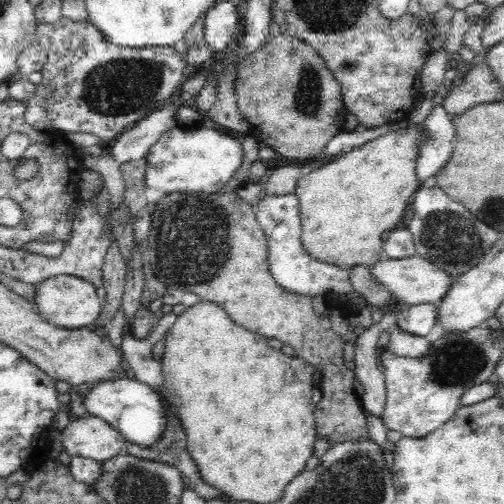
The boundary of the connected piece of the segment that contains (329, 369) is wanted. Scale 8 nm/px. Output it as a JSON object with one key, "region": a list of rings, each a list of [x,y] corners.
{"region":[[[234,191],[227,195],[184,192],[166,194],[156,203],[151,215],[154,230],[147,240],[149,247],[146,261],[153,274],[166,287],[192,292],[198,296],[199,301],[222,306],[237,325],[264,339],[276,339],[291,346],[299,358],[321,372],[321,379],[316,385],[321,391],[322,399],[314,412],[317,438],[326,440],[328,446],[342,444],[343,441],[369,440],[368,417],[360,405],[358,395],[352,389],[355,378],[346,366],[349,361],[342,353],[345,342],[332,330],[330,317],[316,312],[312,296],[289,292],[272,277],[268,265],[268,237],[255,215],[254,208],[237,197]]]}

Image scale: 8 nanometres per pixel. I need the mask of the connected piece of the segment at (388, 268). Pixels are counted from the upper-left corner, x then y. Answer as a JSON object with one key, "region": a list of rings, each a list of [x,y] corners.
{"region":[[[418,253],[403,259],[386,258],[386,262],[380,261],[379,264],[372,266],[371,272],[379,284],[390,288],[392,297],[396,296],[396,302],[400,300],[411,306],[426,304],[426,302],[439,304],[453,286],[451,276],[448,276],[444,269],[422,258]]]}

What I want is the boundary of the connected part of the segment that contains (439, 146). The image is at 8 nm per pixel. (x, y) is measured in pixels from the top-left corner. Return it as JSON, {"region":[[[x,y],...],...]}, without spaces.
{"region":[[[434,103],[425,118],[426,142],[420,146],[416,174],[420,182],[436,178],[452,156],[456,127],[440,103]]]}

